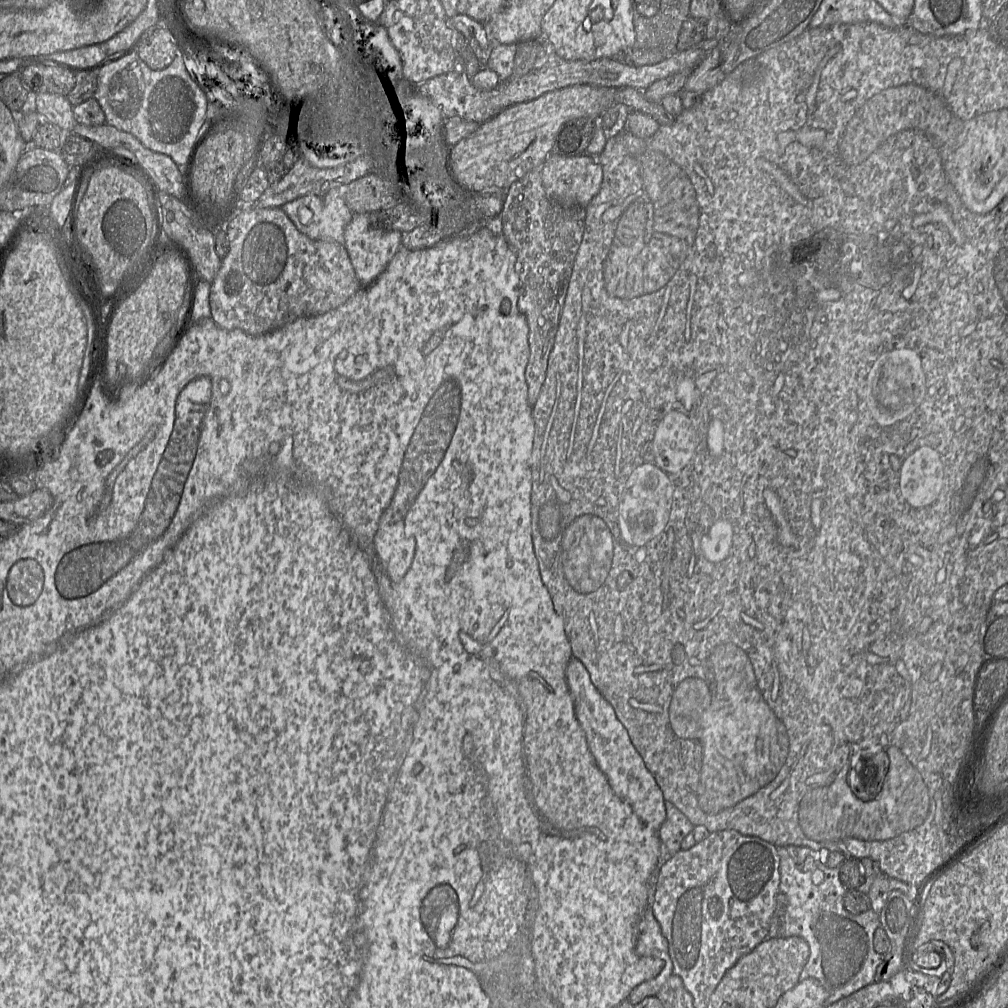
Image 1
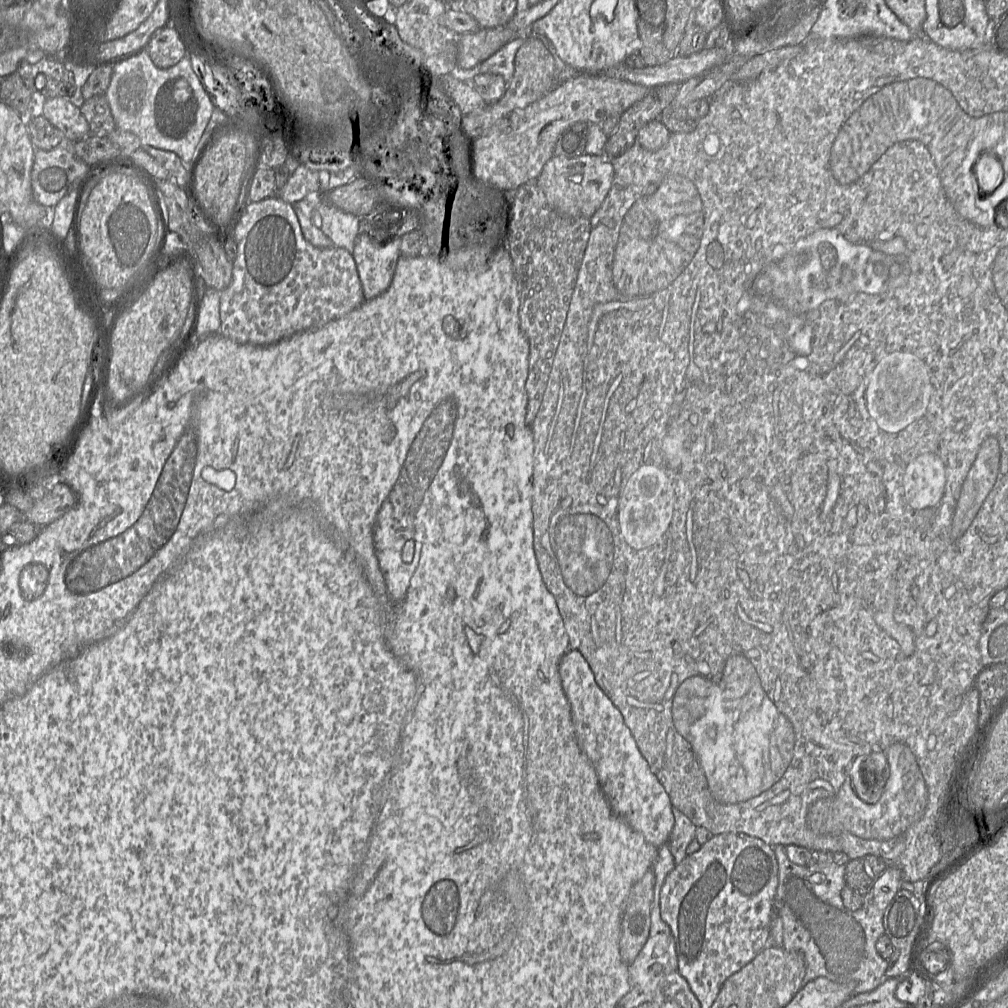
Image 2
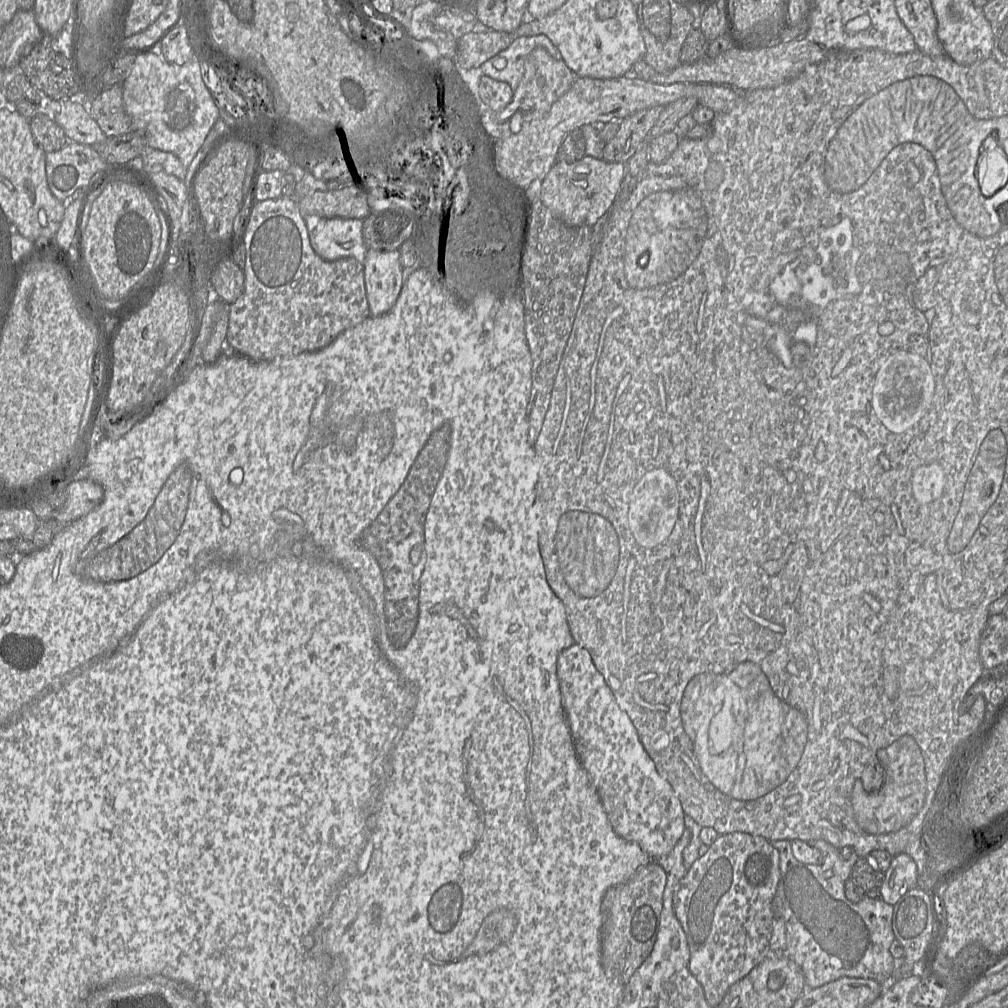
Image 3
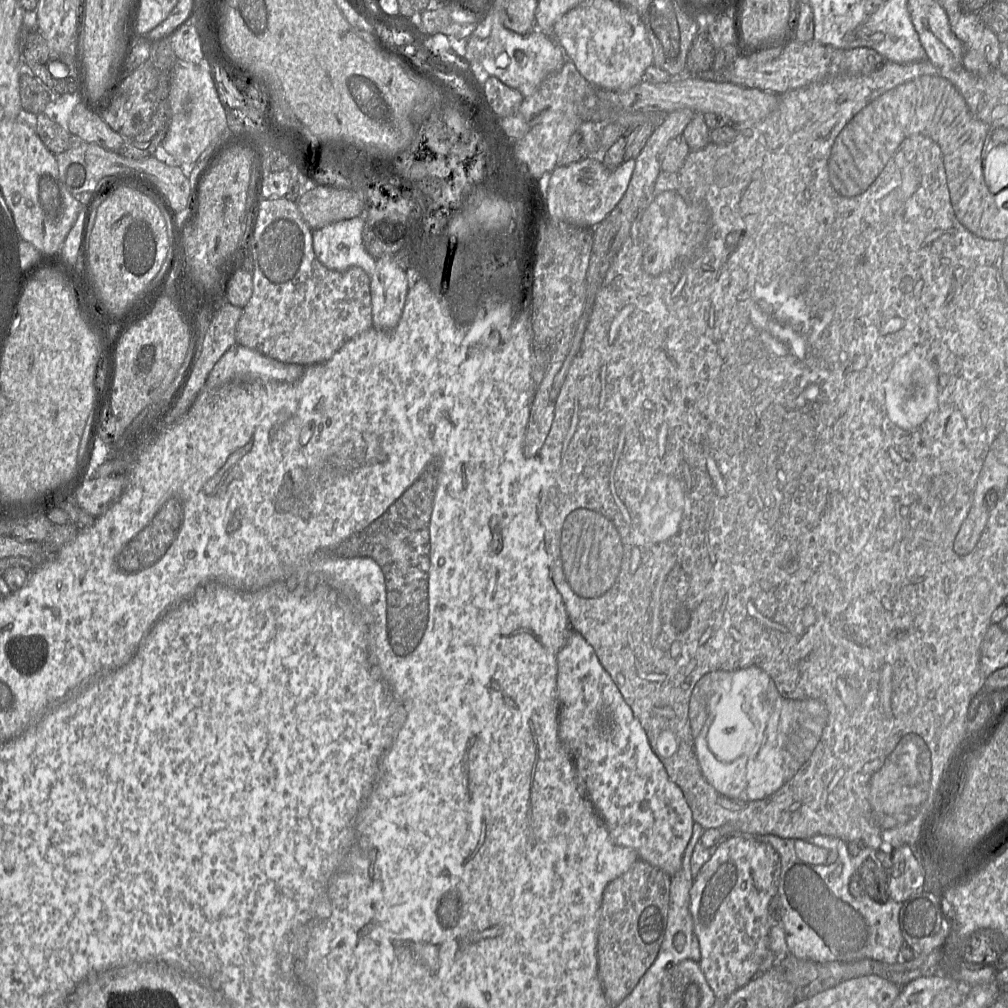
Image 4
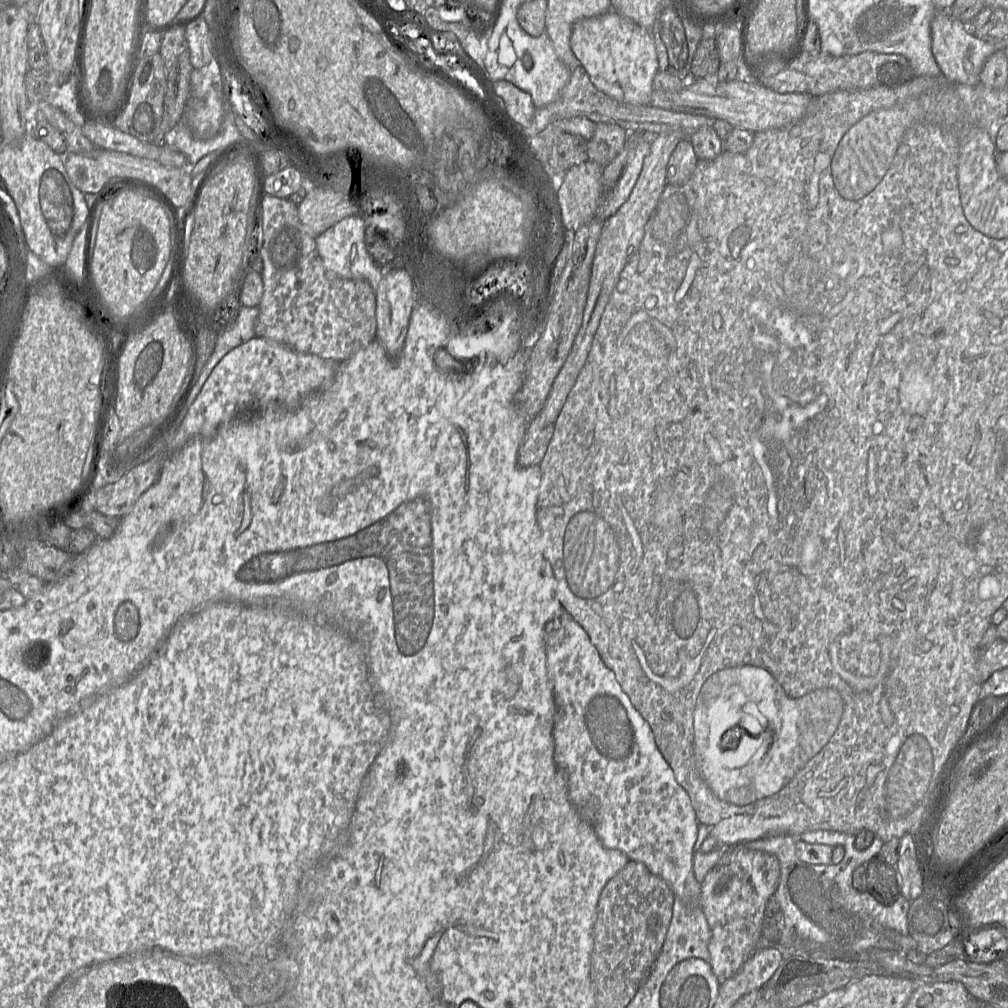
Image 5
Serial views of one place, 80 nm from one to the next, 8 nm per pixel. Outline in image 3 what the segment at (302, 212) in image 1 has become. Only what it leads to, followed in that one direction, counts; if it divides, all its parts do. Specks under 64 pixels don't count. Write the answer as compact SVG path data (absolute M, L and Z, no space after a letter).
M304 217L310 243L321 258L335 261L354 257L363 263L368 247L363 237L363 220L353 218Z

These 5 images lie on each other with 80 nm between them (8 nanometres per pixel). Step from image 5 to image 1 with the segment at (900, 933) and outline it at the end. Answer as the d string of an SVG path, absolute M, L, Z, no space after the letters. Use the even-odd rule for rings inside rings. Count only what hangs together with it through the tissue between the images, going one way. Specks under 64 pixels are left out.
M777 847L780 860L779 892L788 899L779 937L799 936L807 942L809 957L799 975L798 983L809 978L817 980L828 992L825 1001L825 1006L828 1006L873 983L883 956L873 946L874 933L880 927L879 914L871 909L858 915L846 911L844 896L847 889L840 880L839 868L825 865L830 851L819 852L821 862L815 864L815 869L802 872L787 853L787 849ZM815 871L824 874L824 881L818 886L812 883L812 874Z

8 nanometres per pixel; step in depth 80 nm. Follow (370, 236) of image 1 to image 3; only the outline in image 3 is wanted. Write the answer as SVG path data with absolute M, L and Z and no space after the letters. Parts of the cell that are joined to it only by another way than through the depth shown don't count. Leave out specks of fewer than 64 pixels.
M368 249L363 262L370 316L381 316L395 305L404 283L400 251Z

